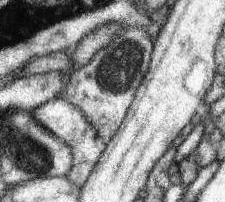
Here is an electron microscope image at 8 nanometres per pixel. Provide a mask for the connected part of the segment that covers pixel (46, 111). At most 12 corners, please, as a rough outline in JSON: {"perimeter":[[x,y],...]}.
{"perimeter":[[67,98],[32,111],[40,125],[71,147],[67,178],[90,179],[107,141]]}

